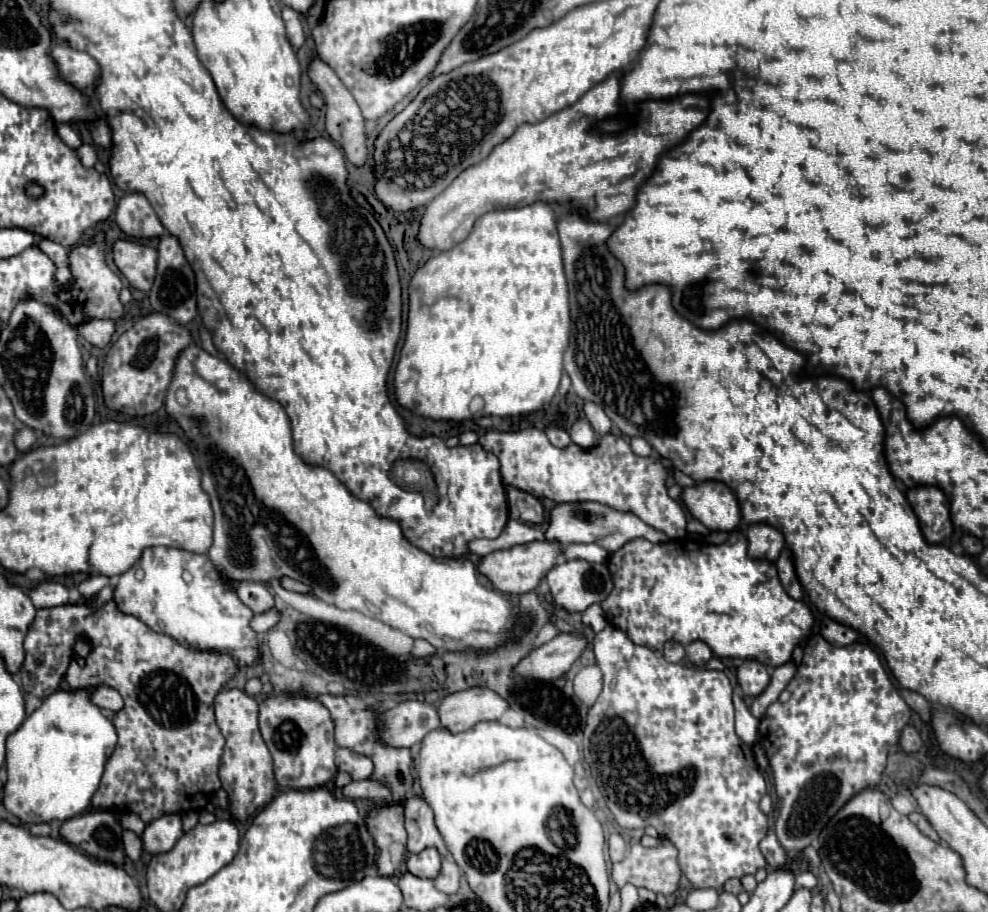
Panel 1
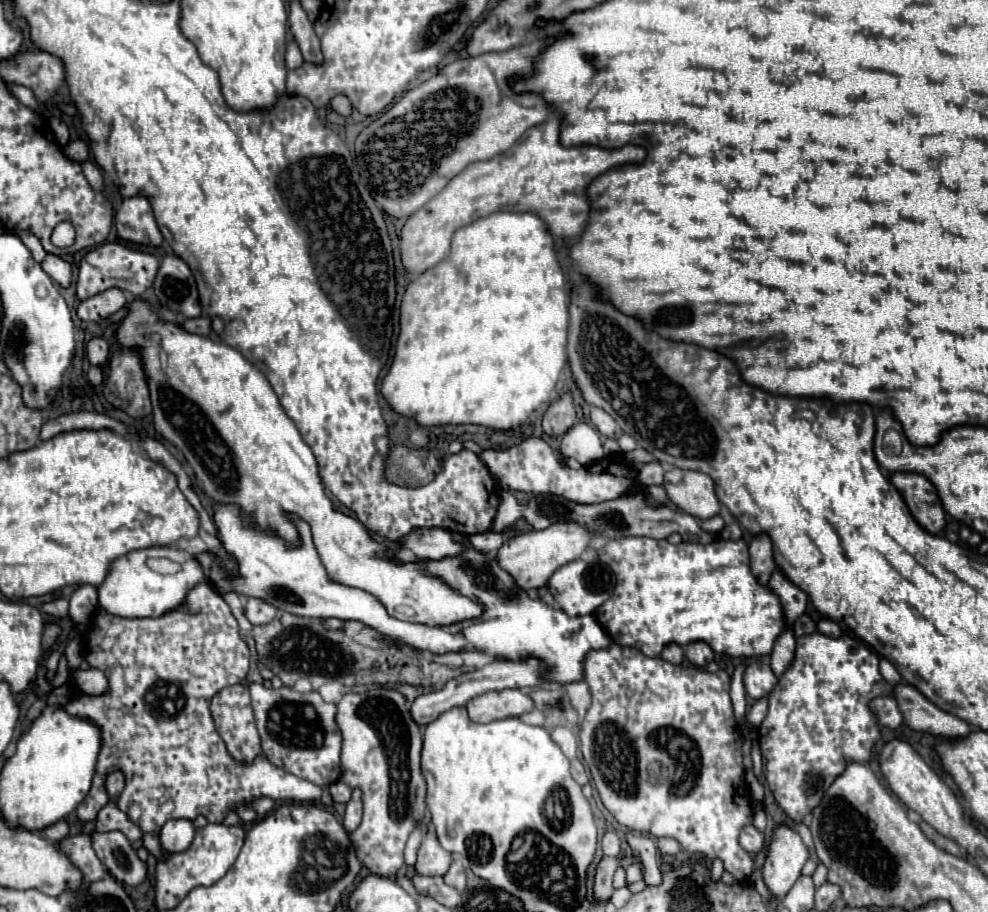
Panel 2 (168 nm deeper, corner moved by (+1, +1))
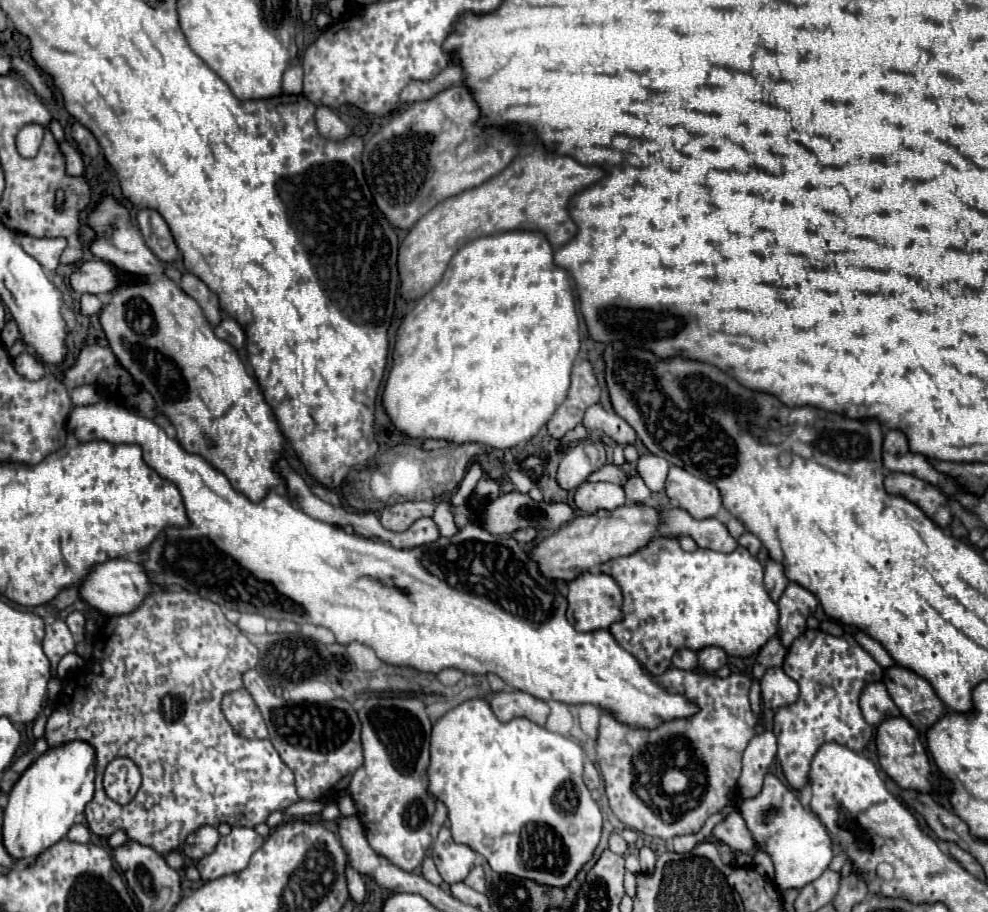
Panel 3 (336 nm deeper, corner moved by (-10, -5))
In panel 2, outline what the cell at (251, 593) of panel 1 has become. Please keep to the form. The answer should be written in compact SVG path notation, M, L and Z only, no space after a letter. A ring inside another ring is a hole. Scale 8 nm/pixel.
M249 598L245 602L245 612L247 612L249 622L255 624L255 626L259 626L259 624L271 622L277 610L273 606L269 606L267 602L261 602L261 598Z

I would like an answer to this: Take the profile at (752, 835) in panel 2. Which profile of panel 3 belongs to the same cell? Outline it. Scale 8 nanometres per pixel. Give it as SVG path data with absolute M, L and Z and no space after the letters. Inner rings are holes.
M738 812L728 814L720 824L714 826L712 836L724 844L728 844L730 848L738 850L738 852L746 852L752 854L754 850L754 840L752 834L748 832L742 816Z

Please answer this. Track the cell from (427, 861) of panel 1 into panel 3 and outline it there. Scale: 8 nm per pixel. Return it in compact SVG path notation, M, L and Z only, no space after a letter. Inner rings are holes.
M444 826L432 844L432 860L446 884L462 882L474 868L476 852L466 844L456 844L450 836L450 828Z

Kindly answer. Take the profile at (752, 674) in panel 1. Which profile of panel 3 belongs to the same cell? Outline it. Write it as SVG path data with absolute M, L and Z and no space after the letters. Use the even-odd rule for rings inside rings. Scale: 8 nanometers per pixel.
M768 668L768 672L760 680L760 686L764 708L778 710L796 702L798 684L782 668Z

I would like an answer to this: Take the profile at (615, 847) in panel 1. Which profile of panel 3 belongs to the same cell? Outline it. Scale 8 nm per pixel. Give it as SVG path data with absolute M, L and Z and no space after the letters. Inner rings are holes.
M612 834L612 836L608 838L608 846L610 846L610 850L616 852L616 854L626 854L626 850L628 850L628 844L626 844L626 840L624 840L620 834Z

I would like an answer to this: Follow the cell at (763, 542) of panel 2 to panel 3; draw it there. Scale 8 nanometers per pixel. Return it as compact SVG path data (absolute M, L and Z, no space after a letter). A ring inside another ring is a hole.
M768 560L766 574L764 574L764 584L766 584L766 592L770 594L772 602L778 602L780 596L782 596L782 592L788 586L788 578L784 574L784 568L778 562Z

